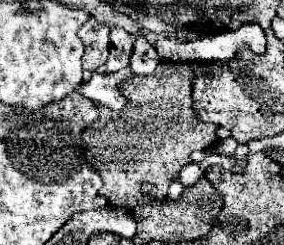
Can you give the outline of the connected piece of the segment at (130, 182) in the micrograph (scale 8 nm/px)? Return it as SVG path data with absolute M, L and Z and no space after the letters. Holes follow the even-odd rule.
M160 62L158 68L148 76L132 76L124 84L124 94L128 96L128 104L124 110L114 112L102 104L96 104L100 110L100 118L94 120L84 134L84 146L90 162L94 162L96 170L100 170L100 176L104 180L104 186L100 190L102 196L110 200L112 206L120 208L134 208L138 202L144 202L146 198L164 198L168 194L168 186L174 174L182 170L182 166L190 164L190 154L194 150L206 150L216 142L216 128L214 124L198 122L192 112L192 90L190 90L190 76L192 66L188 62ZM142 184L150 184L152 190L148 196L140 192Z

